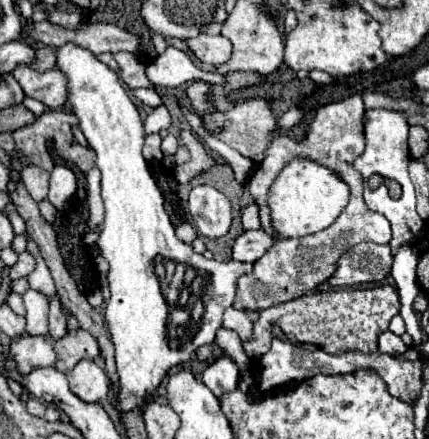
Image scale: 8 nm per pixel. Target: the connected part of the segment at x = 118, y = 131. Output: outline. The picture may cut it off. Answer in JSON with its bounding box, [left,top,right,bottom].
[56,42,252,412]

